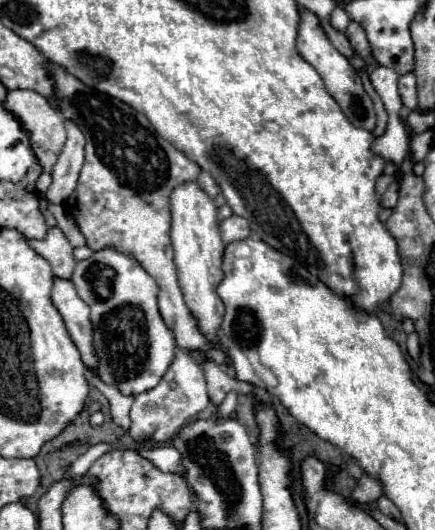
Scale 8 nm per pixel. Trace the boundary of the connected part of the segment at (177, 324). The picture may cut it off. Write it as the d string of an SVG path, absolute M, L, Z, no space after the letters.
M47 63L47 67L49 67L49 73L55 79L55 93L59 97L61 113L67 119L75 121L79 125L79 129L83 131L83 135L87 137L85 163L83 163L83 169L81 169L81 175L79 175L77 189L75 189L73 197L69 197L69 201L65 203L67 215L73 217L73 221L77 223L81 233L87 237L87 247L91 247L93 251L101 251L103 247L115 247L115 251L123 251L125 255L131 255L155 279L155 283L159 285L159 297L157 297L159 311L161 311L165 323L173 329L175 341L177 341L179 347L201 349L215 363L225 361L227 353L223 349L215 349L199 333L197 321L191 317L191 313L189 313L189 309L183 301L183 295L181 295L181 289L179 289L179 283L177 283L171 235L169 235L171 233L171 205L169 205L171 191L175 187L179 187L179 183L189 183L191 179L197 179L199 173L201 173L201 167L197 163L189 161L171 143L161 139L143 113L135 111L127 103L121 103L119 99L111 99L105 93L91 91L79 79L75 79L65 69L61 69L53 63Z

